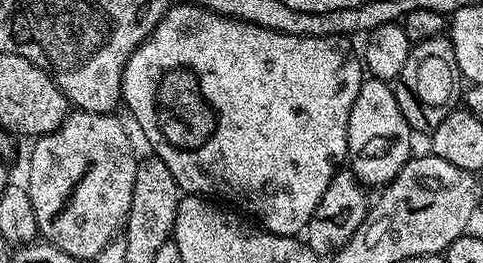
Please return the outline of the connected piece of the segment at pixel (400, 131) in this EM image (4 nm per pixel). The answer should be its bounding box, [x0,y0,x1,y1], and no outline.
[346,79,413,186]

